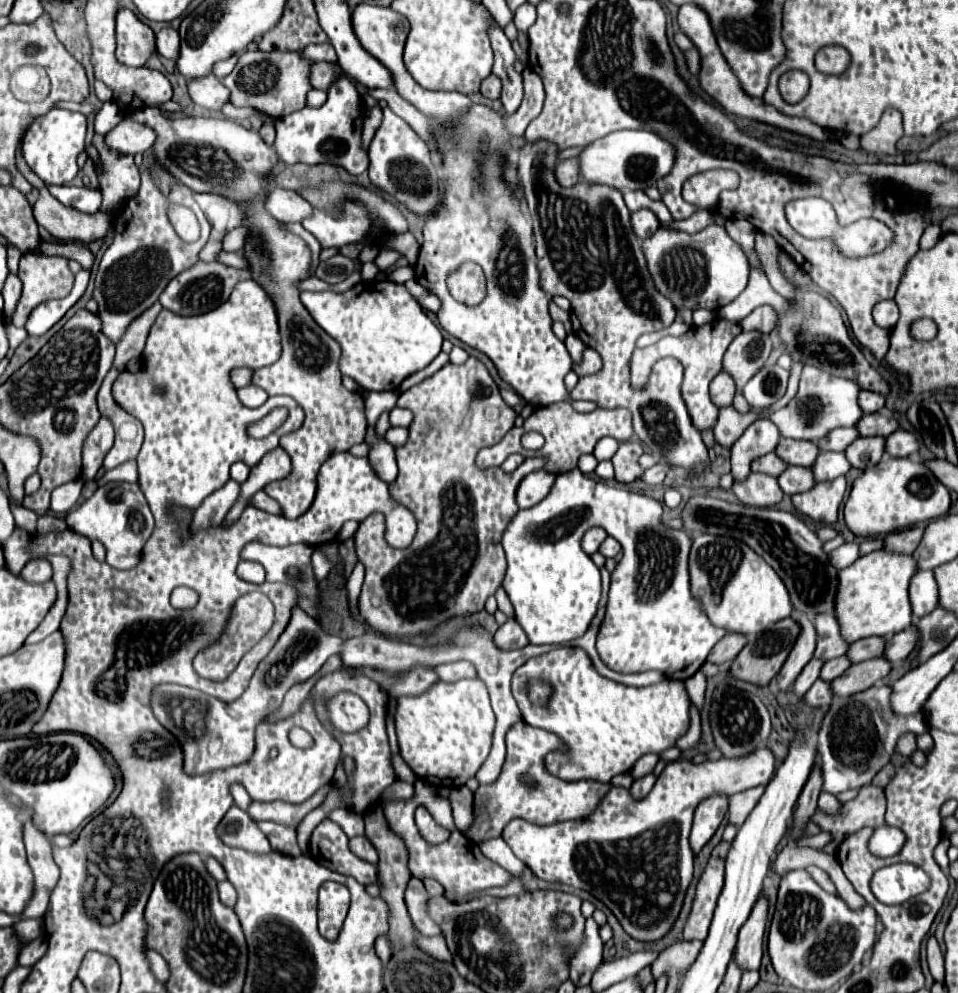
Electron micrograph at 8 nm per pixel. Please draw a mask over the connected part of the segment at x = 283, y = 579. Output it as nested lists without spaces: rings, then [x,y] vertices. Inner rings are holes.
[[[250,541],[240,557],[248,559],[248,561],[258,561],[264,565],[266,569],[266,581],[278,581],[278,583],[288,583],[292,587],[296,587],[300,591],[300,607],[308,613],[308,615],[316,615],[316,601],[318,601],[318,585],[312,573],[312,565],[310,565],[310,555],[312,555],[312,547],[298,543],[298,545],[288,545],[288,547],[272,547],[272,545],[260,545],[258,541]]]

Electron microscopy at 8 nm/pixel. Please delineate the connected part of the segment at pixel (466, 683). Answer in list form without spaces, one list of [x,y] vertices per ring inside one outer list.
[[[460,679],[456,683],[436,683],[426,693],[418,697],[400,697],[396,709],[396,737],[402,759],[414,771],[414,775],[432,787],[448,785],[460,787],[482,767],[490,753],[494,731],[494,713],[490,707],[490,697],[484,681],[480,679]]]

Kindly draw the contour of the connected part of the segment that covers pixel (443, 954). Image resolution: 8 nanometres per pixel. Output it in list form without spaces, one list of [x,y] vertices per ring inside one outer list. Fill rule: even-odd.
[[[420,935],[418,939],[418,947],[424,949],[428,955],[436,955],[438,959],[444,959],[444,961],[452,961],[450,957],[450,951],[446,947],[446,941],[444,941],[444,935],[436,935],[436,937],[424,937]]]

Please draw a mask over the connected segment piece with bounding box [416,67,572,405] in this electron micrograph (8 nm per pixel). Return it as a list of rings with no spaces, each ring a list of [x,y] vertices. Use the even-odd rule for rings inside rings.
[[[526,67],[524,71],[524,99],[514,115],[502,117],[490,107],[472,105],[450,129],[436,133],[442,153],[440,177],[446,179],[444,187],[444,209],[430,217],[424,225],[424,243],[420,247],[418,263],[416,263],[416,281],[424,285],[430,293],[434,293],[442,307],[438,315],[438,323],[444,331],[466,343],[468,347],[484,353],[496,365],[498,375],[504,383],[512,385],[512,389],[532,405],[550,405],[556,401],[570,401],[568,391],[564,387],[564,375],[572,369],[572,359],[566,351],[566,345],[552,333],[552,319],[548,315],[548,299],[540,289],[536,253],[532,245],[532,225],[526,221],[526,209],[512,195],[512,185],[508,185],[502,177],[502,161],[510,151],[510,135],[524,135],[528,123],[536,119],[542,111],[544,103],[544,87],[540,77]],[[464,261],[474,261],[484,269],[488,285],[492,285],[492,299],[484,299],[476,307],[468,307],[456,301],[446,287],[446,275],[454,271]]]

